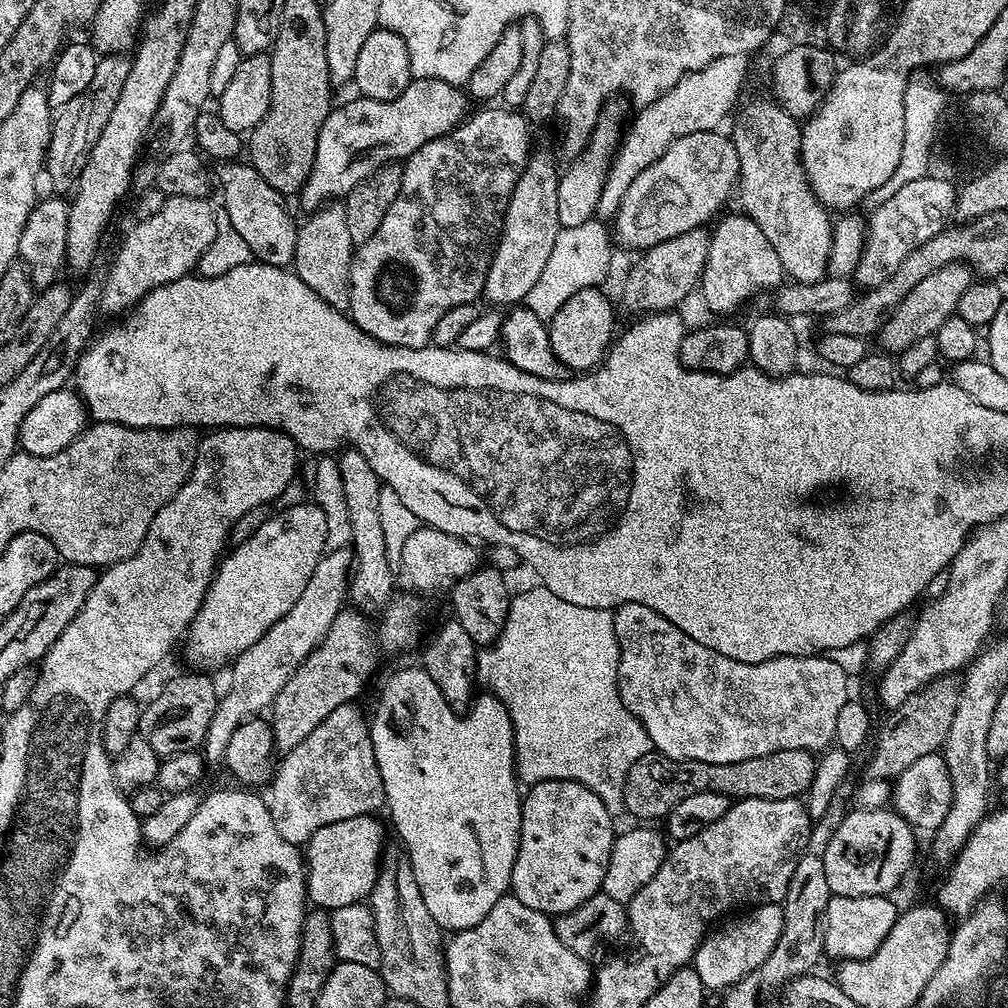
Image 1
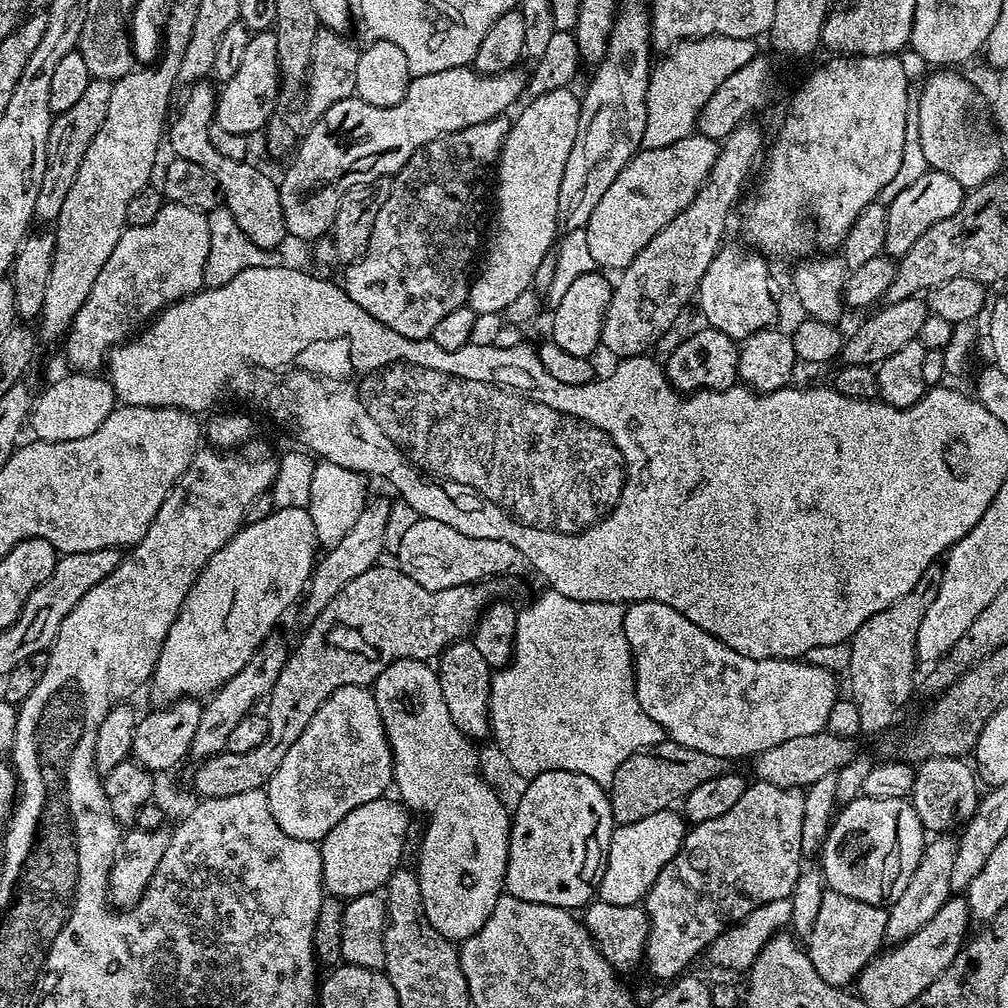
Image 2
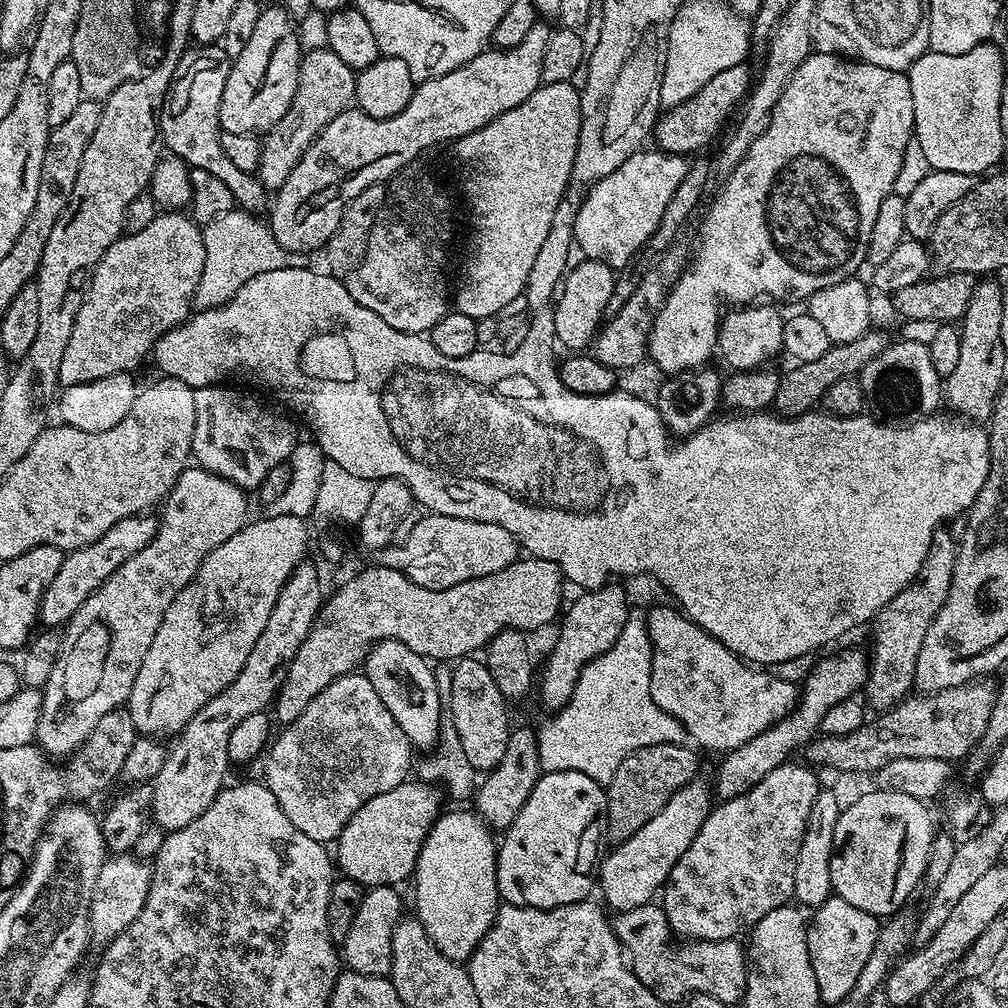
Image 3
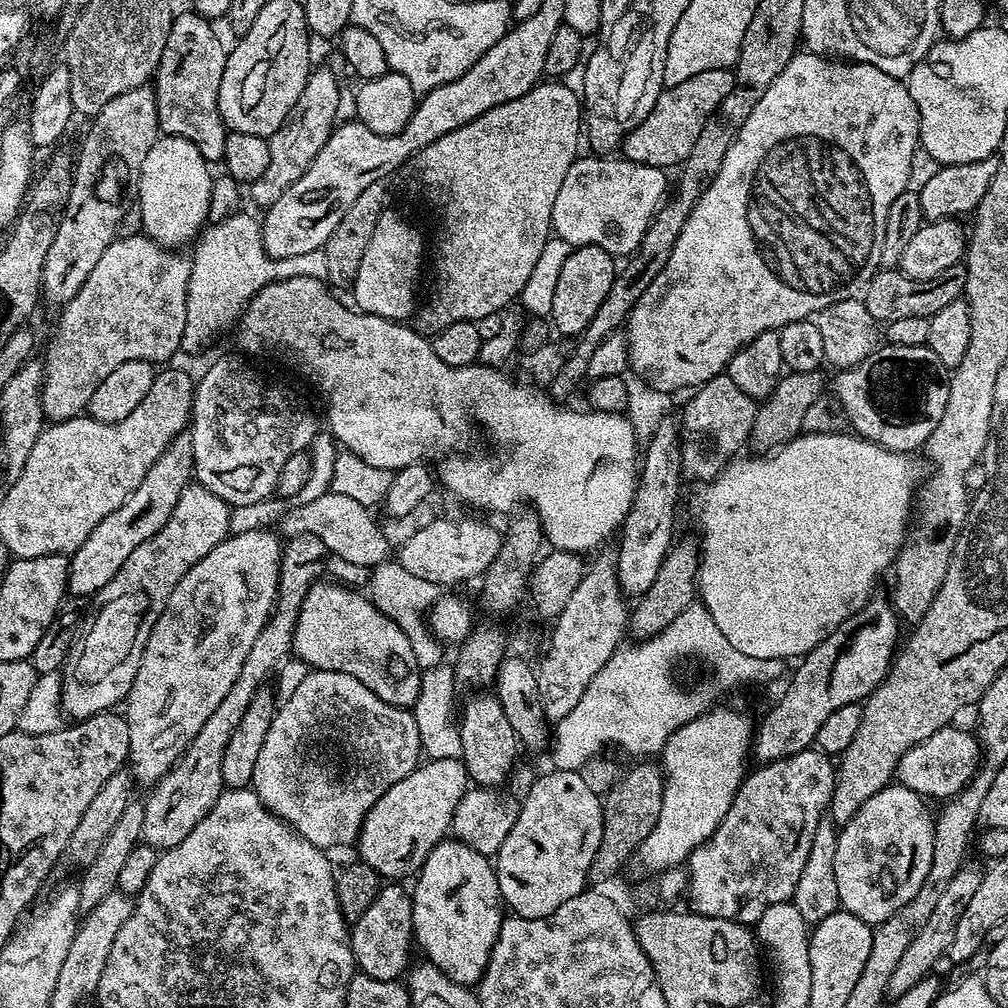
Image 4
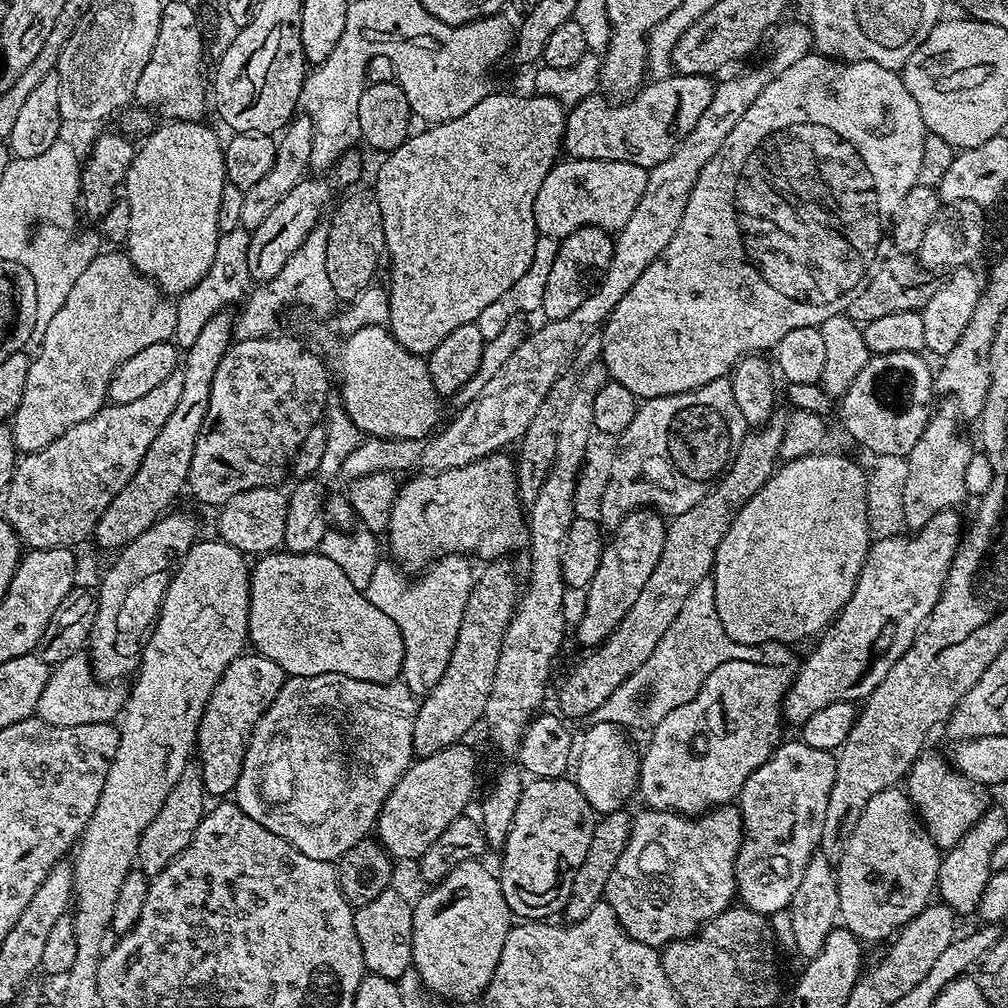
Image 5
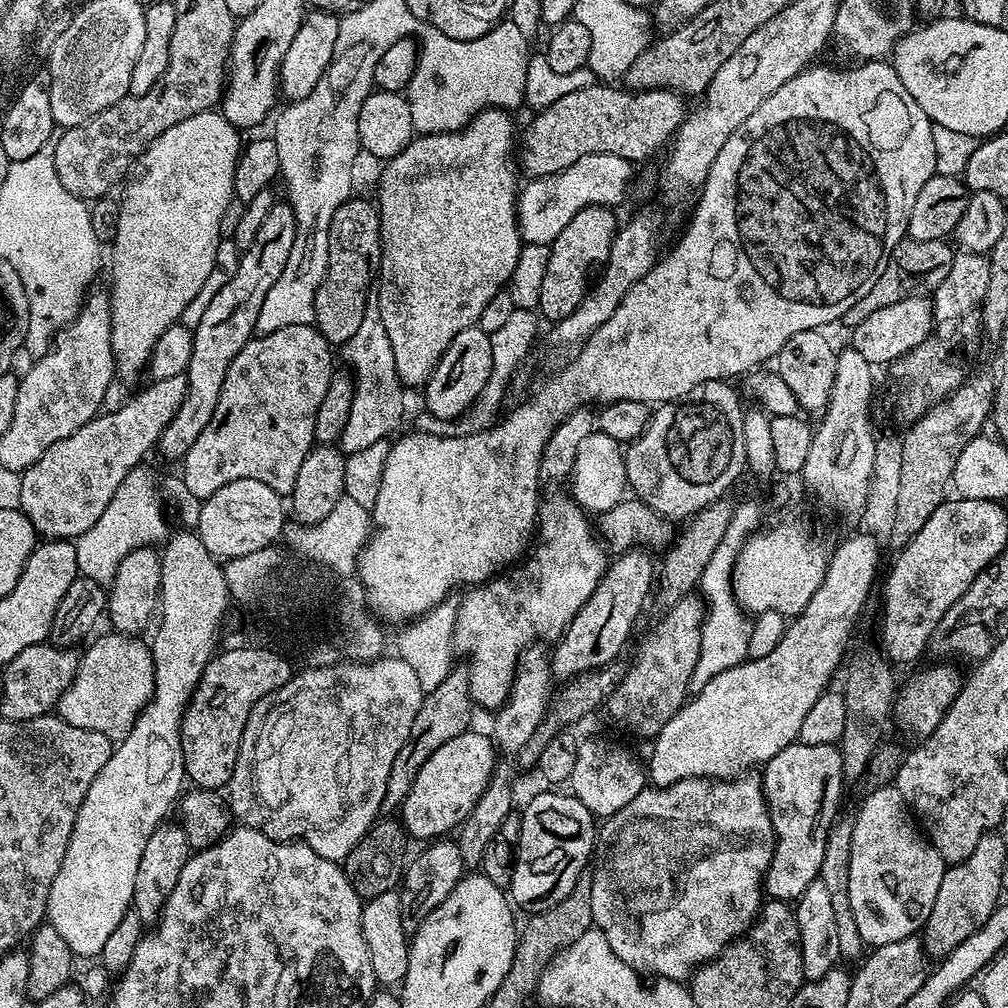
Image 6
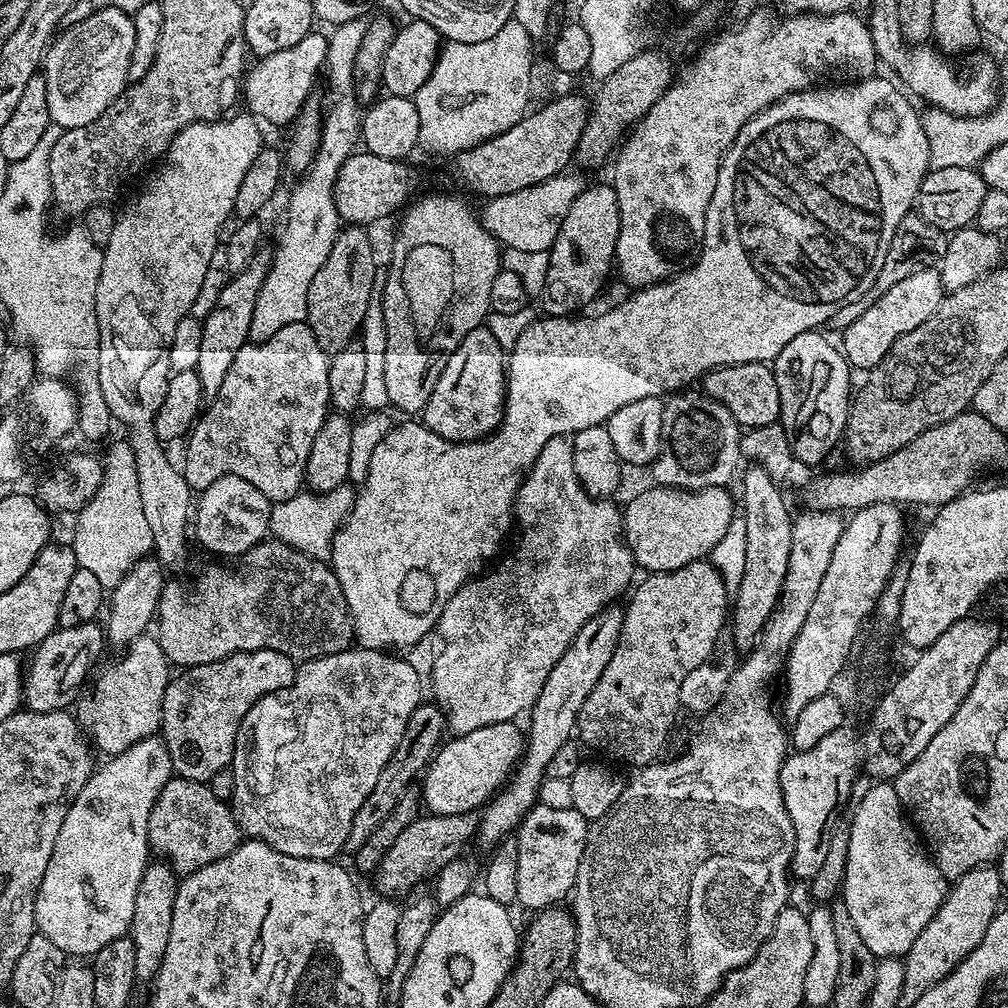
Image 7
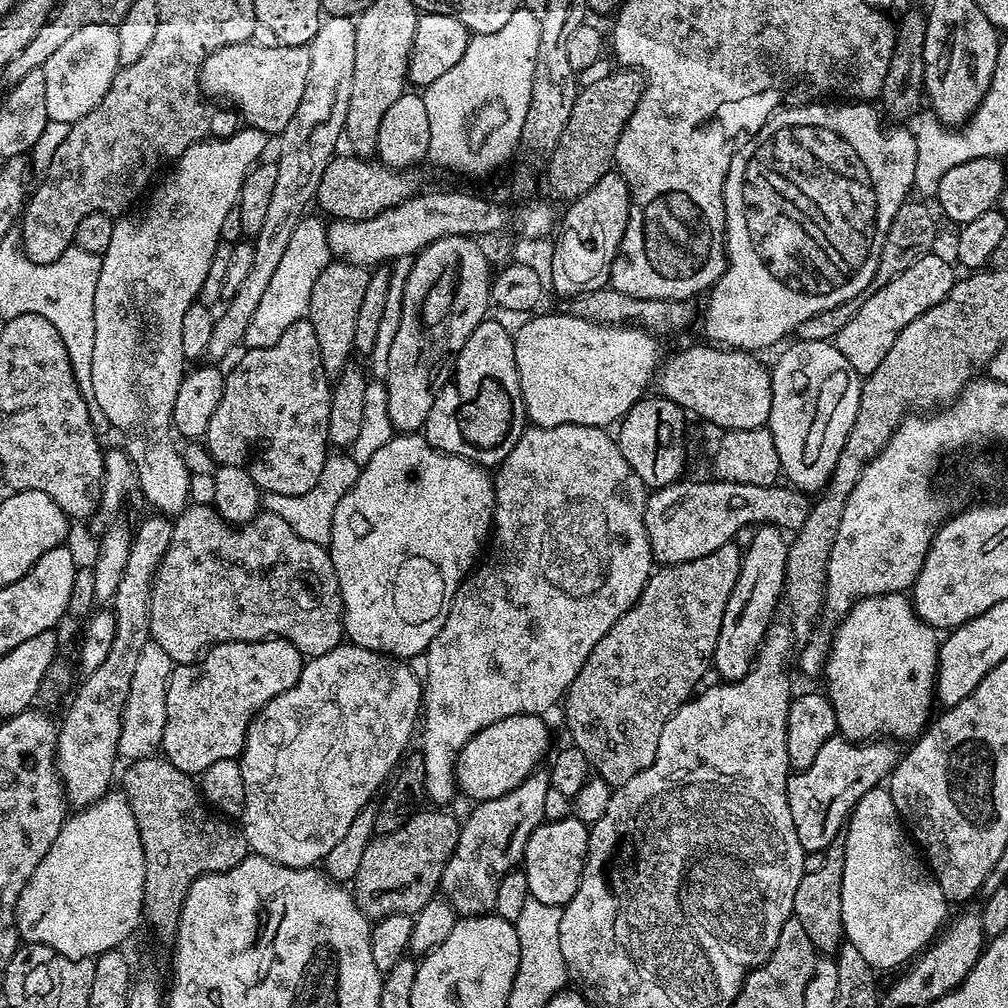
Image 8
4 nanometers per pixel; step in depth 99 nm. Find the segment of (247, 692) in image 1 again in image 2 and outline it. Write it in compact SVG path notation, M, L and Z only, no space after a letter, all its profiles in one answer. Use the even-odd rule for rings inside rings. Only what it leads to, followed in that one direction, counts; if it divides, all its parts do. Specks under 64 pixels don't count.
M369 499L342 542L327 549L317 559L316 566L312 569L312 579L306 585L306 595L302 600L305 617L311 618L322 614L322 610L326 608L326 602L330 602L330 598L334 598L334 594L338 594L338 590L342 590L346 586L346 582L354 582L354 578L358 578L358 574L366 574L366 570L376 567L378 561L383 557L380 555L385 555L386 552L384 539L388 520L392 517L392 506L391 499Z

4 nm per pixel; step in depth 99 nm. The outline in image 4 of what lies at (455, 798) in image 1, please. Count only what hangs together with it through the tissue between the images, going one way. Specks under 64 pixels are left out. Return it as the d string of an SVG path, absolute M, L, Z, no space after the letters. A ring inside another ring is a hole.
M317 582L306 594L296 613L296 622L292 625L291 651L307 667L312 670L334 670L350 674L350 678L358 678L366 690L374 690L382 702L390 702L399 708L411 709L418 698L420 675L422 669L415 662L414 651L411 650L410 641L403 630L395 624L386 614L382 613L372 604L367 595L345 586L343 583L330 582L324 584ZM445 838L434 846L434 850L430 850L414 883L416 888L411 889L412 934L419 951L421 948L428 955L425 956L427 963L441 968L454 982L479 985L506 915L493 861L461 840Z

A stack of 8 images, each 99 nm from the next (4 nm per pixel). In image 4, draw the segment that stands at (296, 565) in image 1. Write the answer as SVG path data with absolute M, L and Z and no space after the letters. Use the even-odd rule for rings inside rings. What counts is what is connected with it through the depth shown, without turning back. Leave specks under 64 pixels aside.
M260 528L237 536L228 535L184 575L178 586L174 586L168 603L150 630L138 674L134 674L134 682L126 697L126 719L130 730L127 763L137 785L155 786L176 765L194 734L206 726L206 718L218 710L222 698L230 694L230 686L234 686L238 674L242 674L242 662L246 662L254 638L258 638L276 603L281 551L282 540L272 530Z

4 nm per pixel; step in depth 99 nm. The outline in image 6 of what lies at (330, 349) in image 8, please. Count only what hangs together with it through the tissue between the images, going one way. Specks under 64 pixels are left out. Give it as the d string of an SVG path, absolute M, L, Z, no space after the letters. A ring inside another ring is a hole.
M350 198L334 210L334 222L330 222L330 254L328 255L328 269L324 281L318 286L314 298L314 327L323 334L328 343L333 346L344 346L358 331L366 314L368 291L378 280L380 267L380 209L368 200Z

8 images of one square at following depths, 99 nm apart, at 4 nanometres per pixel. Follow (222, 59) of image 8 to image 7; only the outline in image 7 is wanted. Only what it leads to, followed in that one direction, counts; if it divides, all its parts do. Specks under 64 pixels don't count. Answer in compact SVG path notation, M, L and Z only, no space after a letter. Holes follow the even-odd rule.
M313 30L302 38L302 42L294 42L286 50L278 50L274 54L257 59L256 65L247 69L242 80L242 100L248 103L247 111L257 121L268 124L291 125L299 116L305 104L309 103L312 87L316 79L321 79L322 69L328 58L328 36Z

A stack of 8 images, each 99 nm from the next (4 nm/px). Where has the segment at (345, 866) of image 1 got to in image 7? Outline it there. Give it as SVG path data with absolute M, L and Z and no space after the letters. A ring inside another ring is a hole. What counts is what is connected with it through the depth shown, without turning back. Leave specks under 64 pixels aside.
M511 720L498 722L470 730L470 734L452 736L447 742L441 743L422 776L423 807L434 815L466 814L483 809L504 787L524 755L526 736L521 725L520 728L518 725Z

